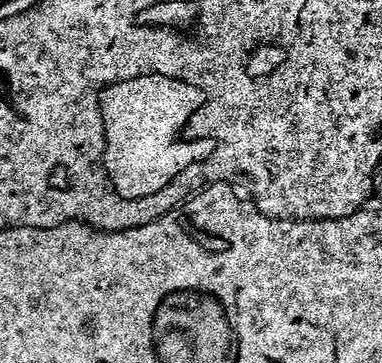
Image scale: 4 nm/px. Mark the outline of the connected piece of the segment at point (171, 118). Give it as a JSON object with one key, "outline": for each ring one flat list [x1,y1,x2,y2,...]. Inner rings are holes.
{"outline":[[137,79,137,83,131,81,113,83,113,91,105,95,105,123,109,123,109,171,113,171,113,183,121,187,121,195,149,195,149,191,165,187,165,183,169,183,169,179,173,179,173,175,177,175,177,171,181,171,185,163,193,163,193,147,189,147,189,143,181,147,181,127,185,127,185,119,189,119,189,115,193,115,197,107,201,107,201,95,197,95,193,87,181,87,181,83,169,83,169,79]]}

